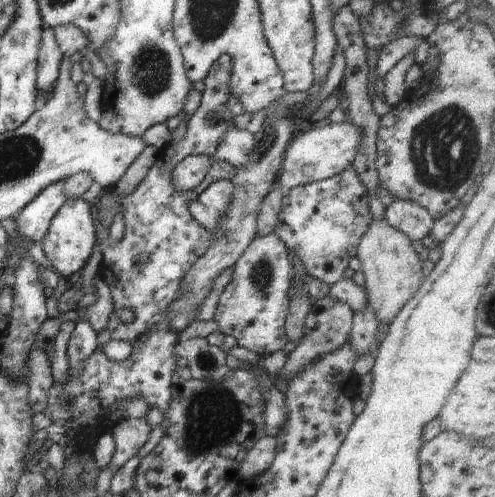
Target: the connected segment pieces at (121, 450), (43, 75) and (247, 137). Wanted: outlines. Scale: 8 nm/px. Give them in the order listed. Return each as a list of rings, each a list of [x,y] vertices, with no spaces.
[[[126,417],[118,420],[111,430],[115,440],[115,451],[110,464],[117,470],[138,455],[140,448],[149,439],[151,426],[147,417]]]
[[[45,26],[37,56],[36,109],[42,108],[52,98],[57,85],[59,66],[62,59],[63,54],[57,47],[53,29]]]
[[[234,127],[219,141],[214,156],[218,161],[228,161],[238,168],[246,166],[251,161],[254,149],[255,135]]]

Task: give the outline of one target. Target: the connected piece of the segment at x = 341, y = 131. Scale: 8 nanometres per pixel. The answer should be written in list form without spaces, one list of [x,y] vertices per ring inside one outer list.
[[[325,121],[305,133],[295,135],[287,146],[281,170],[277,174],[277,182],[281,189],[291,189],[314,181],[321,181],[352,167],[355,154],[363,140],[363,130],[353,122],[332,123]]]

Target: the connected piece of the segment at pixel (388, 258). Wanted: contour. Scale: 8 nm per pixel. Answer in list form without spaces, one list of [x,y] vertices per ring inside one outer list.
[[[383,217],[382,221],[372,218],[369,231],[364,233],[360,239],[357,250],[357,257],[361,262],[361,271],[364,273],[365,285],[363,286],[367,294],[369,308],[380,324],[390,324],[393,318],[402,310],[402,307],[418,292],[423,282],[422,261],[411,245],[411,240],[399,230],[393,229]]]

